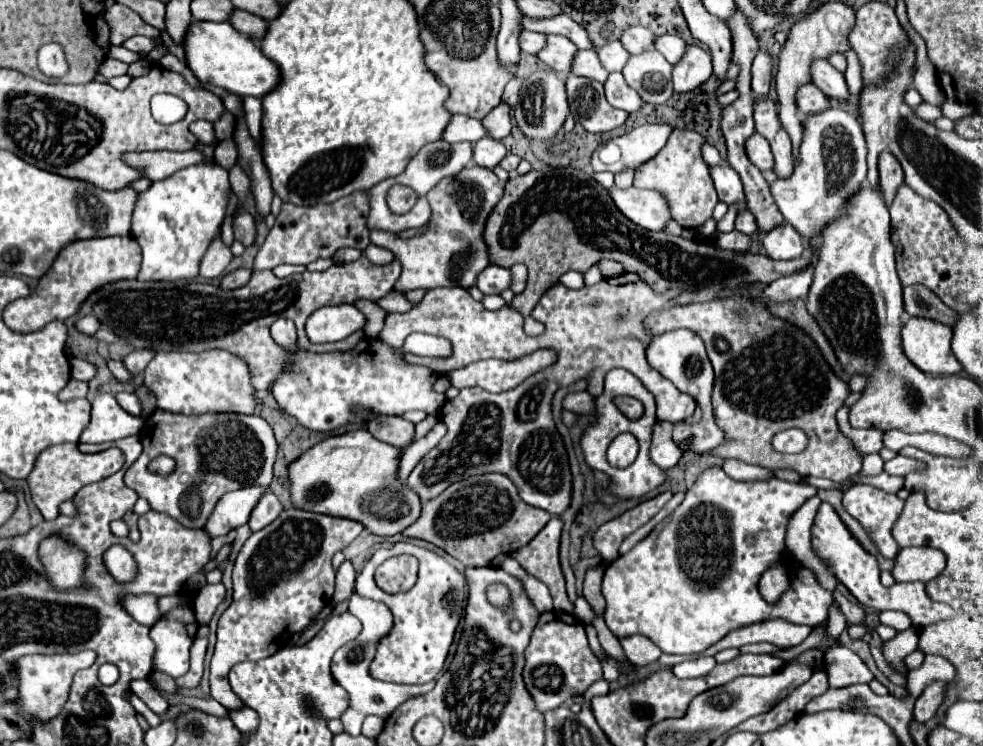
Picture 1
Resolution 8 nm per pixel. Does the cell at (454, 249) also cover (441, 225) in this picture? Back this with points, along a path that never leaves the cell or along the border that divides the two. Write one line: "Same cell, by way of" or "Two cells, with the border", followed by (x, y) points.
Same cell, by way of (444, 238)

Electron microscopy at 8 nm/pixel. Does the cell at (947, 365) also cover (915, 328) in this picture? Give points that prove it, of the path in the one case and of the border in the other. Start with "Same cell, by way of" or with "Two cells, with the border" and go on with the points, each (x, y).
Same cell, by way of (943, 366)

